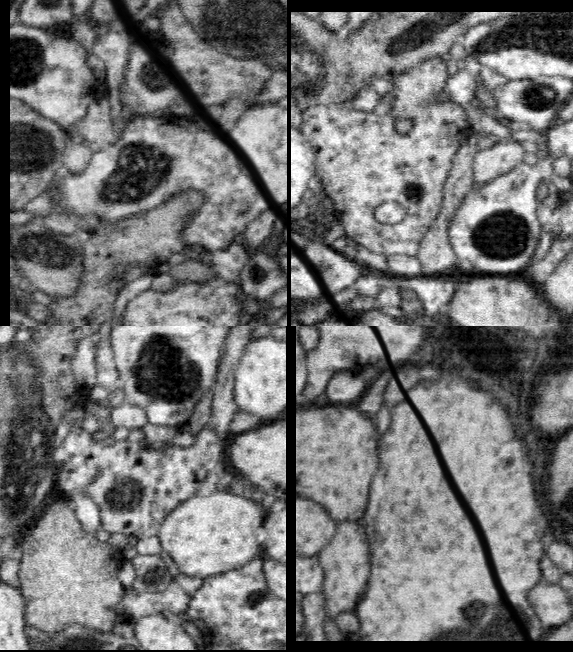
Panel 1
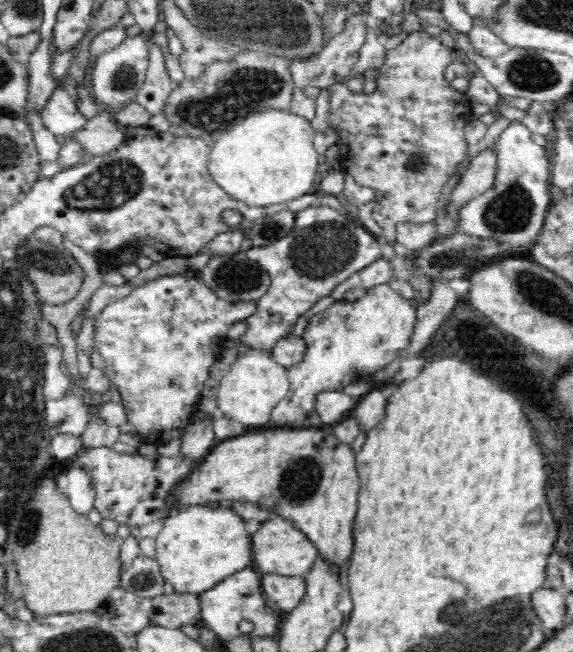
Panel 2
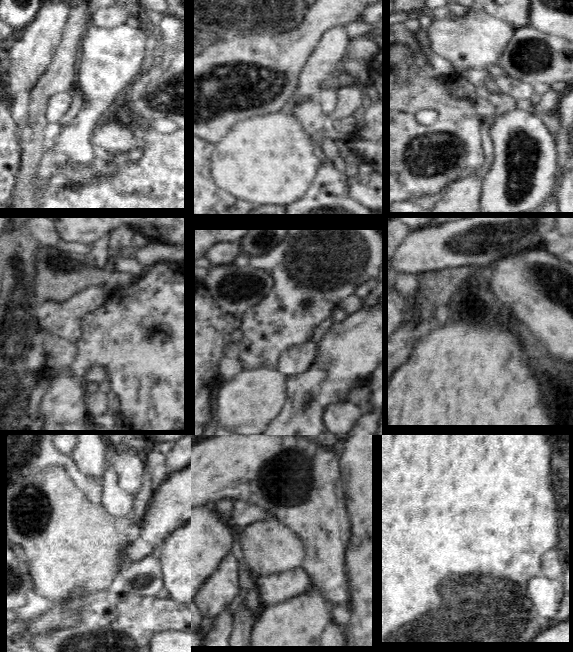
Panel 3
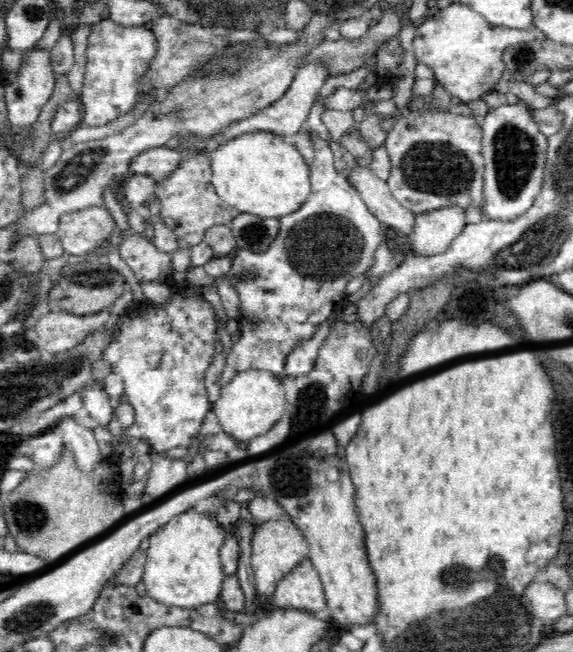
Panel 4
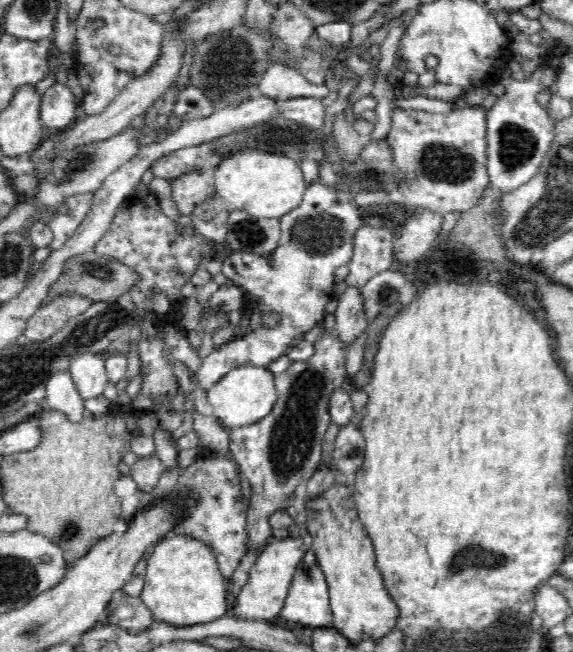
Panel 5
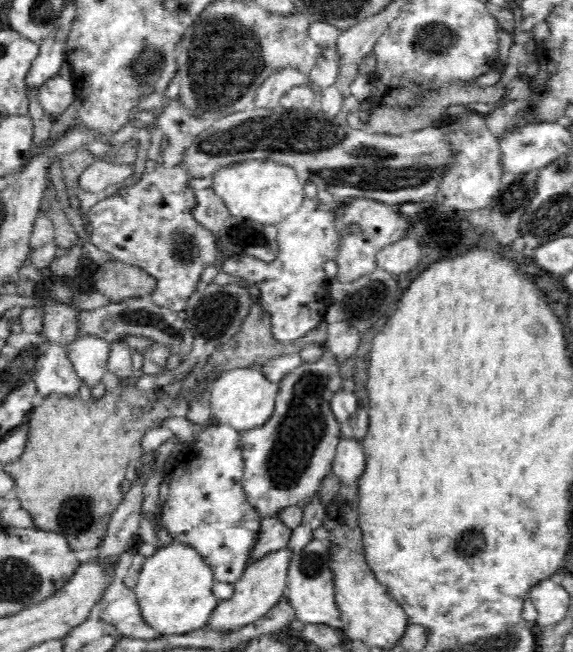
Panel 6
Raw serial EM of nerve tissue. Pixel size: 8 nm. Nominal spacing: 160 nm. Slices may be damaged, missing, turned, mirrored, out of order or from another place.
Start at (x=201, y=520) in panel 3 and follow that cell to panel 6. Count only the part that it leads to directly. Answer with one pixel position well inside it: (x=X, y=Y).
(x=174, y=591)

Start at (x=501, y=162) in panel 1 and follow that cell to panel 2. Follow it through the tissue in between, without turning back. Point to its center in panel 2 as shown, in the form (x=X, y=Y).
(x=483, y=170)

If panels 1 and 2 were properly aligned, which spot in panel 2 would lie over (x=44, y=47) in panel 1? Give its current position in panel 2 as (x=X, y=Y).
(x=21, y=56)

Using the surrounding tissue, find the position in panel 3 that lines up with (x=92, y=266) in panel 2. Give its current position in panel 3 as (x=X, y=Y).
(x=84, y=261)

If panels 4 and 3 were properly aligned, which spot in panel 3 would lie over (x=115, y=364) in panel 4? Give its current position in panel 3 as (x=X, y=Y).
(x=103, y=348)

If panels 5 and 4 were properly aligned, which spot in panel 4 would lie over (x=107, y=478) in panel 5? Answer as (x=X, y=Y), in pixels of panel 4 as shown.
(x=113, y=493)

